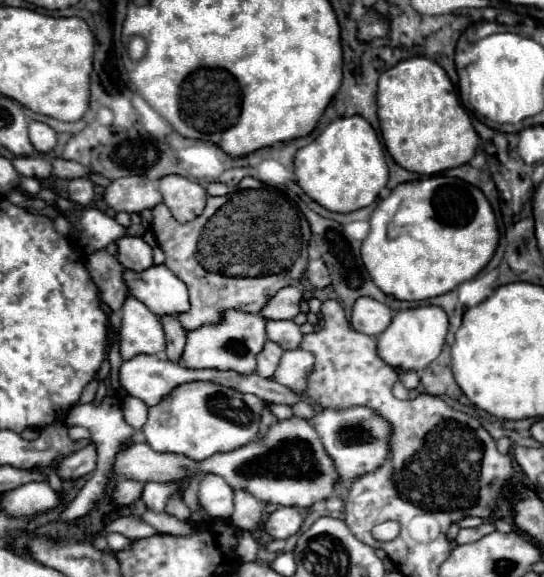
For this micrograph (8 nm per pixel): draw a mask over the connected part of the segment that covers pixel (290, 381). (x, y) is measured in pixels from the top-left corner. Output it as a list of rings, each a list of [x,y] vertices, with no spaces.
[[[301,348],[287,350],[281,356],[281,362],[277,366],[277,374],[273,374],[275,382],[281,382],[283,386],[289,386],[289,390],[297,390],[297,394],[307,392],[307,380],[313,372],[315,358],[311,352],[305,352]]]

